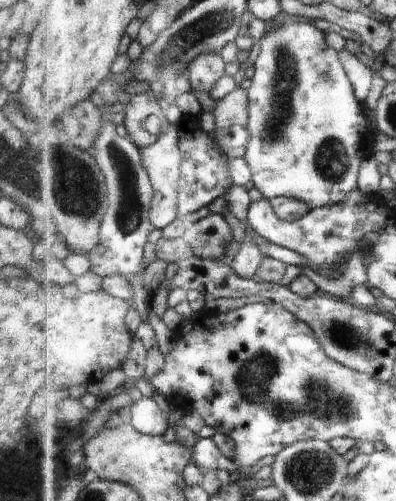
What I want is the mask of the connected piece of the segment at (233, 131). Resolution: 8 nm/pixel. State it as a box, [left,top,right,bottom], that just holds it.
[215,88,251,159]

